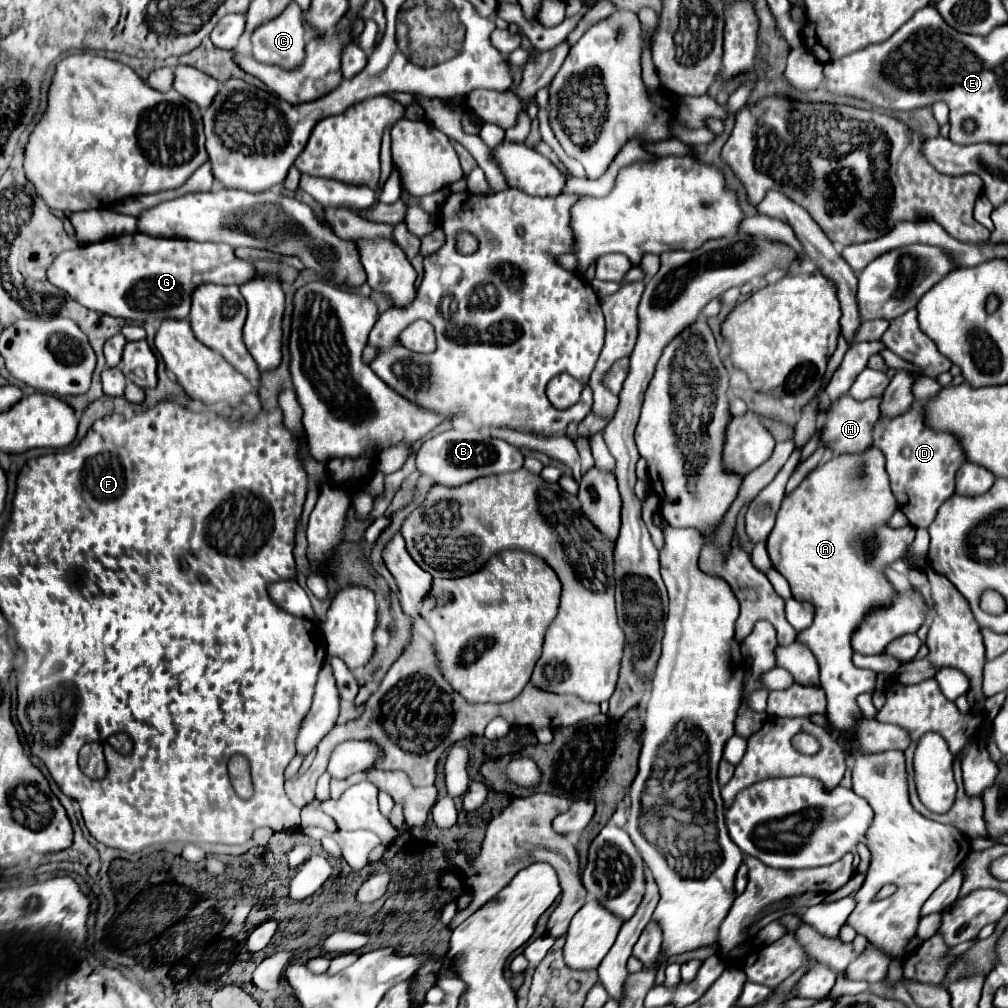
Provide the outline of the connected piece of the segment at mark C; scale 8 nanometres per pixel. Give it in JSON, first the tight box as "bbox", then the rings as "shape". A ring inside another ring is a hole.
{"bbox":[253,1,305,69],"shape":[[[291,1],[273,21],[261,25],[253,35],[253,57],[265,65],[297,69],[305,59],[305,29],[301,7]]]}

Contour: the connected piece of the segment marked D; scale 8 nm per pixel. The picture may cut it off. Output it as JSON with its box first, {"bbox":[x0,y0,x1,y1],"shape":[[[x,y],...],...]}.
{"bbox":[873,401,965,529],"shape":[[[915,401],[911,411],[895,419],[877,421],[873,429],[873,445],[877,445],[887,457],[887,473],[899,509],[915,529],[929,527],[941,503],[955,493],[955,471],[965,461],[957,437],[927,429],[923,425],[923,405]]]}

